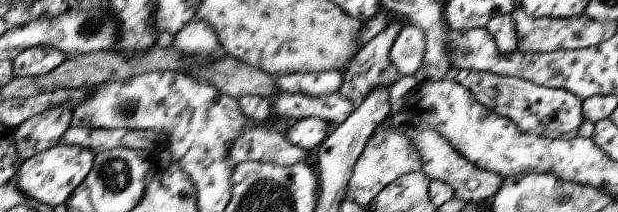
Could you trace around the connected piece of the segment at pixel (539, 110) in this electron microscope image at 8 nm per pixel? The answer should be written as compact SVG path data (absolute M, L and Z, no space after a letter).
M461 70L454 80L463 84L479 104L515 122L519 132L549 139L573 139L578 136L579 126L583 124L583 99L567 90L535 85L516 77L497 75L488 71Z

